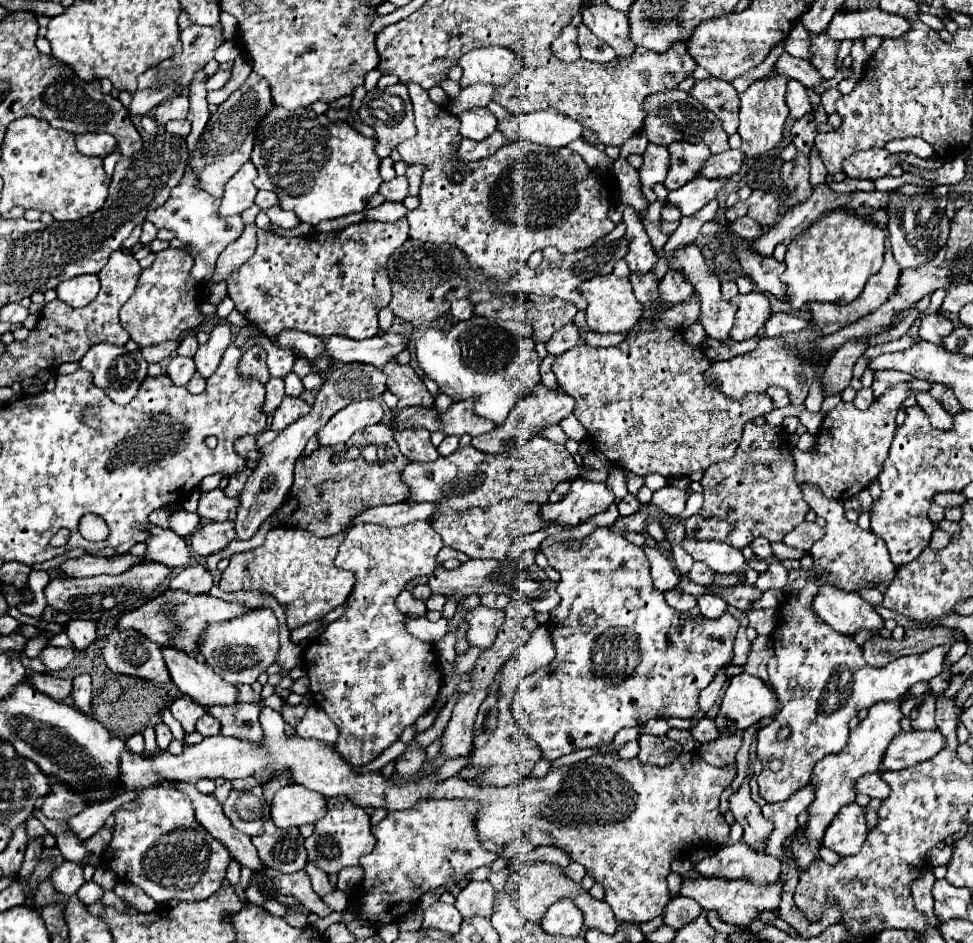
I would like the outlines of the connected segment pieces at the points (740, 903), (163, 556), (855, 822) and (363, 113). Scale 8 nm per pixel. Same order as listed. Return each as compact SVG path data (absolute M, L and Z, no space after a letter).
M693 879L693 881L683 881L681 891L679 891L679 895L695 899L705 911L709 911L709 909L719 911L719 917L725 919L725 923L733 923L733 925L751 925L761 913L777 911L779 901L781 901L781 893L783 893L781 879L775 883L765 883L765 885L759 885L759 883L753 883L747 879L735 879L735 881Z
M151 525L145 557L177 571L177 569L183 569L189 565L191 551L189 551L189 545L185 543L185 539L179 537L177 533Z
M849 803L835 815L831 825L827 827L823 847L833 849L841 857L857 855L861 851L861 845L865 843L867 831L869 829L865 825L863 807L859 807L857 803Z
M397 83L393 87L387 89L373 89L367 91L363 105L359 109L359 117L361 121L365 121L369 127L375 129L377 133L377 145L375 145L375 153L377 155L389 155L401 141L411 139L415 135L415 123L413 123L413 107L411 107L411 99L407 93L407 87L403 83Z

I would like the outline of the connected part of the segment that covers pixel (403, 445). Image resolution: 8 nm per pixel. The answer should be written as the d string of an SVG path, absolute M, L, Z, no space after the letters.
M409 429L409 431L395 431L395 439L399 443L401 453L409 459L409 461L421 461L421 463L431 463L433 459L439 457L437 449L431 445L429 439L429 431L423 429Z

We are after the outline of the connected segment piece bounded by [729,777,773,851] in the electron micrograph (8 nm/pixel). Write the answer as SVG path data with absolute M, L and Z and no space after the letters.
M745 777L739 791L729 797L729 807L731 807L731 813L733 813L735 821L743 827L743 841L751 849L763 851L765 849L763 839L773 829L773 823L769 823L761 815L761 807L751 799L751 795L749 795L749 777Z

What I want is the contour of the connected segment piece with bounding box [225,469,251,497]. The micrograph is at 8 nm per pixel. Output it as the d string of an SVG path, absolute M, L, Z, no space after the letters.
M245 469L245 471L239 471L237 475L229 477L229 485L225 487L225 493L229 497L237 497L243 491L243 485L245 485L245 481L247 481L249 475L251 475L251 469Z

